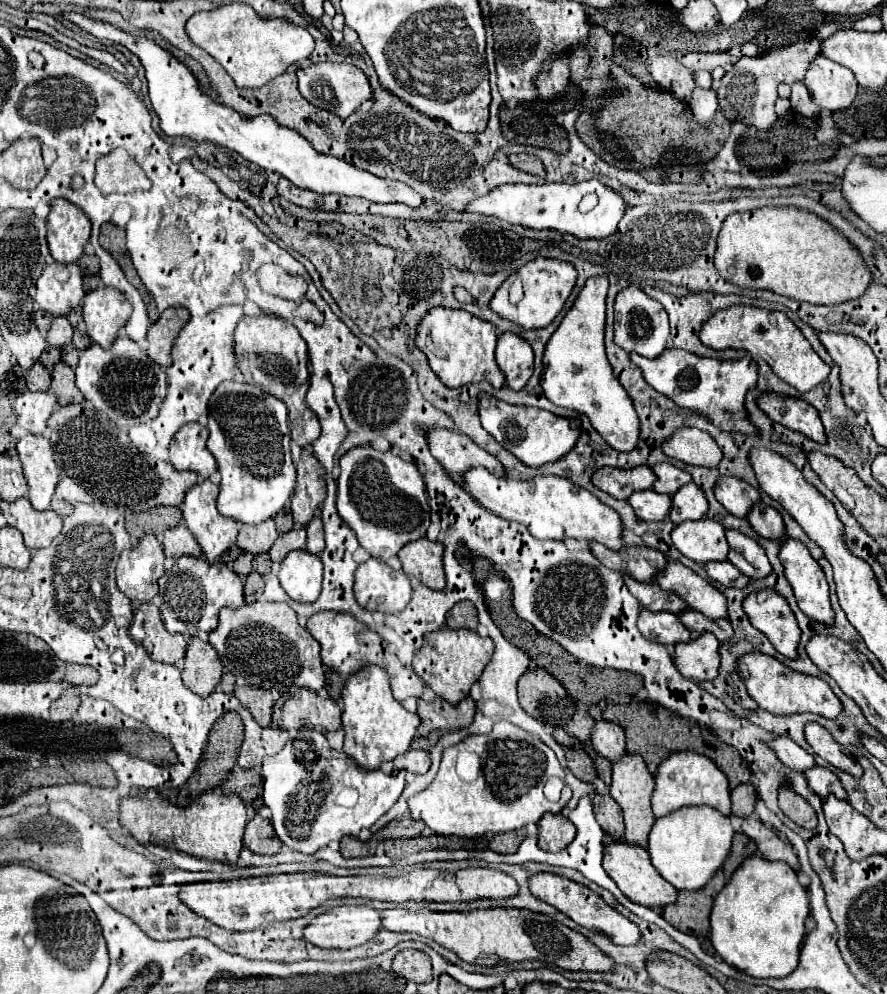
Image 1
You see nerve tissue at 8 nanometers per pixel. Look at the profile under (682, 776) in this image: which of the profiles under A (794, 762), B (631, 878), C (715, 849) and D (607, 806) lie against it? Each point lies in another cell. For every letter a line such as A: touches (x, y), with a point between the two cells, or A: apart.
A: apart
B: apart
C: touches (695, 807)
D: apart

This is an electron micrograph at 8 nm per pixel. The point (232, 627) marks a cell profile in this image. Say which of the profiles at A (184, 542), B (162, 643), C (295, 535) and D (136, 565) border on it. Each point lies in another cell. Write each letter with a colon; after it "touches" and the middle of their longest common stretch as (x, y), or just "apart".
A: apart
B: apart
C: apart
D: apart

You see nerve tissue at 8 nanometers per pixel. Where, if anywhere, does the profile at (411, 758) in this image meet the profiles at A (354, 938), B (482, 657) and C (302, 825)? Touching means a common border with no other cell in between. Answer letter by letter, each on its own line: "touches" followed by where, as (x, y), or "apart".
A: apart
B: apart
C: touches (399, 771)

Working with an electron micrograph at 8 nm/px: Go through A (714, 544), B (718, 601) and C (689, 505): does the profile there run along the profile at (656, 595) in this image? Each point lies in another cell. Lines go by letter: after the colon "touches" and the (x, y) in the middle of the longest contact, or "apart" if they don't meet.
A: apart
B: touches (672, 593)
C: apart

